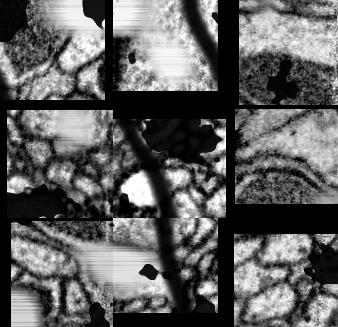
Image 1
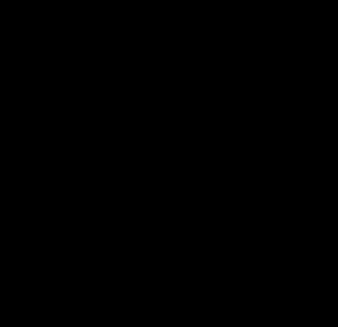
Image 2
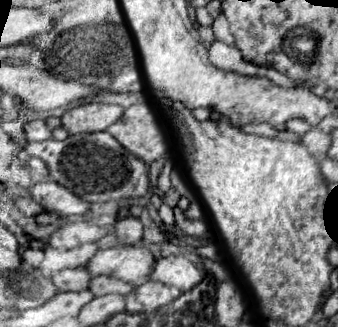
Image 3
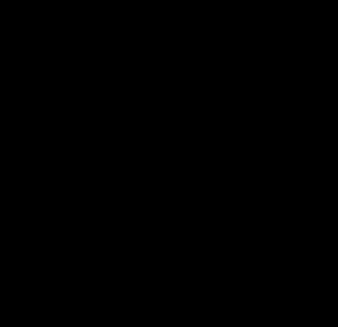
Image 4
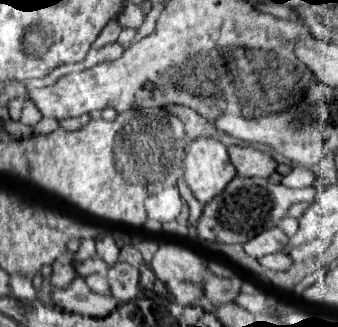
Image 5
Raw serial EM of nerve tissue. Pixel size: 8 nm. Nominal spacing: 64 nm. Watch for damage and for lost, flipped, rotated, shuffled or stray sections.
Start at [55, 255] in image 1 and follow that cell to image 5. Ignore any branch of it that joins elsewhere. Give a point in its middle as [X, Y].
[249, 163]

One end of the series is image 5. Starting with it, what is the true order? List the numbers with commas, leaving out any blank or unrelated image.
5, 3, 1

